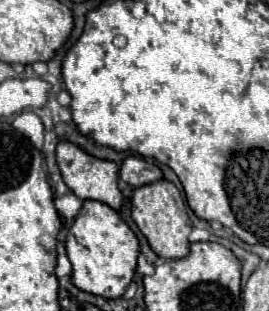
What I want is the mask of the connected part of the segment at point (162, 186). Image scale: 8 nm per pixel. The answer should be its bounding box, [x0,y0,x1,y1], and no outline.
[132,179,192,259]

